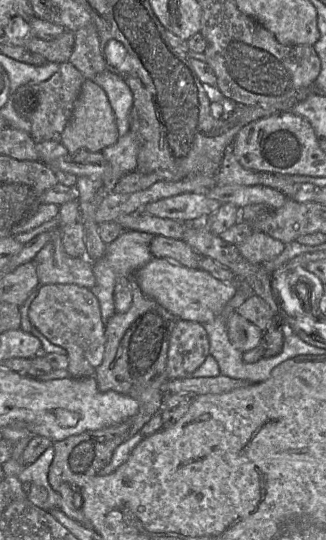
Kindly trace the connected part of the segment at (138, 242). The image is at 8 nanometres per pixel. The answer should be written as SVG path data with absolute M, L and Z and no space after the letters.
M123 230L116 240L107 245L104 256L100 260L93 262L96 282L90 290L99 301L101 316L105 325L107 320L116 312L113 294L117 279L119 277L131 277L136 270L153 259L149 248L153 237L154 235L146 232Z

